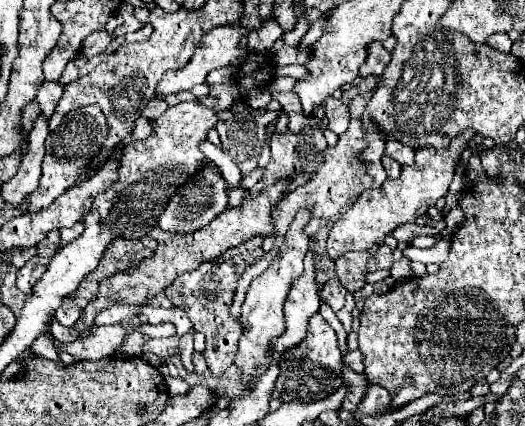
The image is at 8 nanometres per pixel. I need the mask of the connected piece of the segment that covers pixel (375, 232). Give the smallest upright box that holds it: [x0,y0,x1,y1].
[325,130,477,258]

